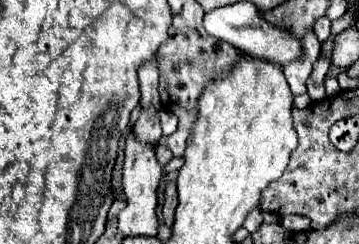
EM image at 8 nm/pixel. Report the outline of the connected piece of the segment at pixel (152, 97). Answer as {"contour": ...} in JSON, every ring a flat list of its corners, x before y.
{"contour":[[155,58,143,62,139,66,139,90,141,90,141,106,161,106,159,94,157,94,157,82,159,82,159,70]]}

